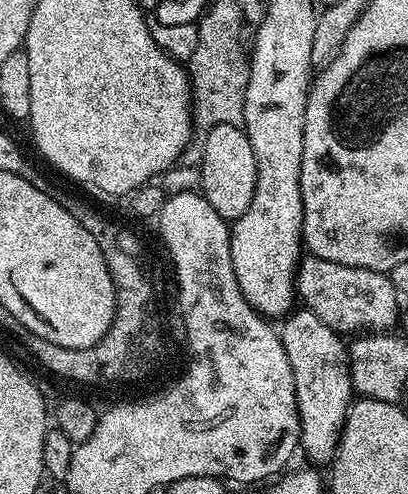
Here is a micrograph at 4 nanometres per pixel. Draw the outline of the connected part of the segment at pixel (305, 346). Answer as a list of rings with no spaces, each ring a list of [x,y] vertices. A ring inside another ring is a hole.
[[[304,306],[295,307],[281,324],[282,345],[288,354],[296,386],[296,406],[300,418],[300,452],[310,459],[307,461],[311,465],[326,466],[331,463],[337,452],[346,412],[352,403],[348,344],[339,333],[333,332],[327,324],[320,322],[320,318],[316,318],[316,314],[312,314],[312,310]]]

